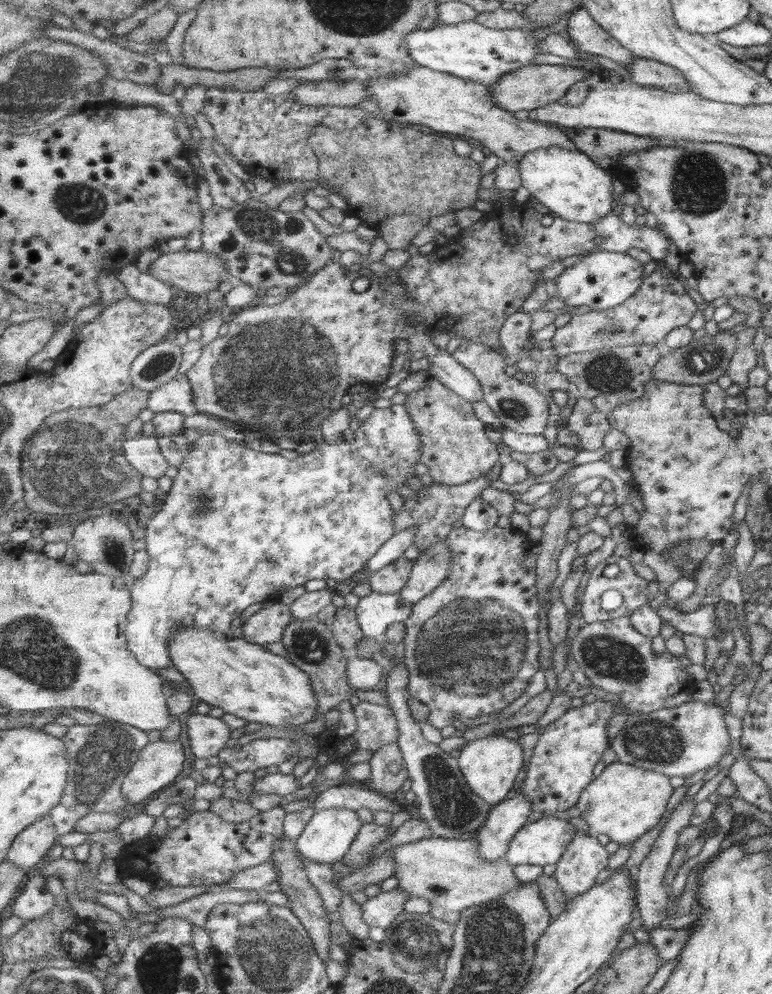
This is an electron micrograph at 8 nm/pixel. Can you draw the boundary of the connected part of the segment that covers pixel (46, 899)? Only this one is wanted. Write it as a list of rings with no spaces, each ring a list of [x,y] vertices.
[[[34,873],[13,902],[12,914],[22,919],[36,919],[55,907],[55,894],[49,892],[45,876]]]

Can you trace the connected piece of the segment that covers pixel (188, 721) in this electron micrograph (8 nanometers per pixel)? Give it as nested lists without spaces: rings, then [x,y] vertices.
[[[190,711],[182,719],[183,729],[189,736],[192,753],[197,759],[209,759],[231,742],[231,728],[222,717],[197,714]]]

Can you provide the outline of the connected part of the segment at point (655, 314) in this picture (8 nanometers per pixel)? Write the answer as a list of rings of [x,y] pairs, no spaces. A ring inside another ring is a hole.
[[[664,266],[663,269],[657,268],[645,280],[642,281],[640,290],[633,298],[625,300],[623,304],[615,308],[607,308],[603,311],[590,310],[586,314],[577,314],[565,324],[562,328],[558,328],[551,342],[543,344],[545,354],[548,351],[555,351],[558,360],[565,358],[567,354],[573,352],[593,352],[593,350],[605,350],[609,348],[629,347],[657,344],[660,340],[665,340],[666,337],[675,329],[681,326],[686,326],[691,322],[691,318],[695,316],[695,300],[691,300],[688,296],[689,292],[684,292],[679,287],[679,281],[673,275],[673,272]]]

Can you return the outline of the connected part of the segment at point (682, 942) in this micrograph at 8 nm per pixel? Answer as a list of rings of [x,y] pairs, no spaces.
[[[655,928],[655,930],[649,930],[651,937],[653,937],[652,944],[659,950],[659,958],[665,964],[673,962],[677,956],[679,956],[685,945],[687,945],[687,939],[691,937],[691,928],[683,929],[669,929],[669,928]]]

